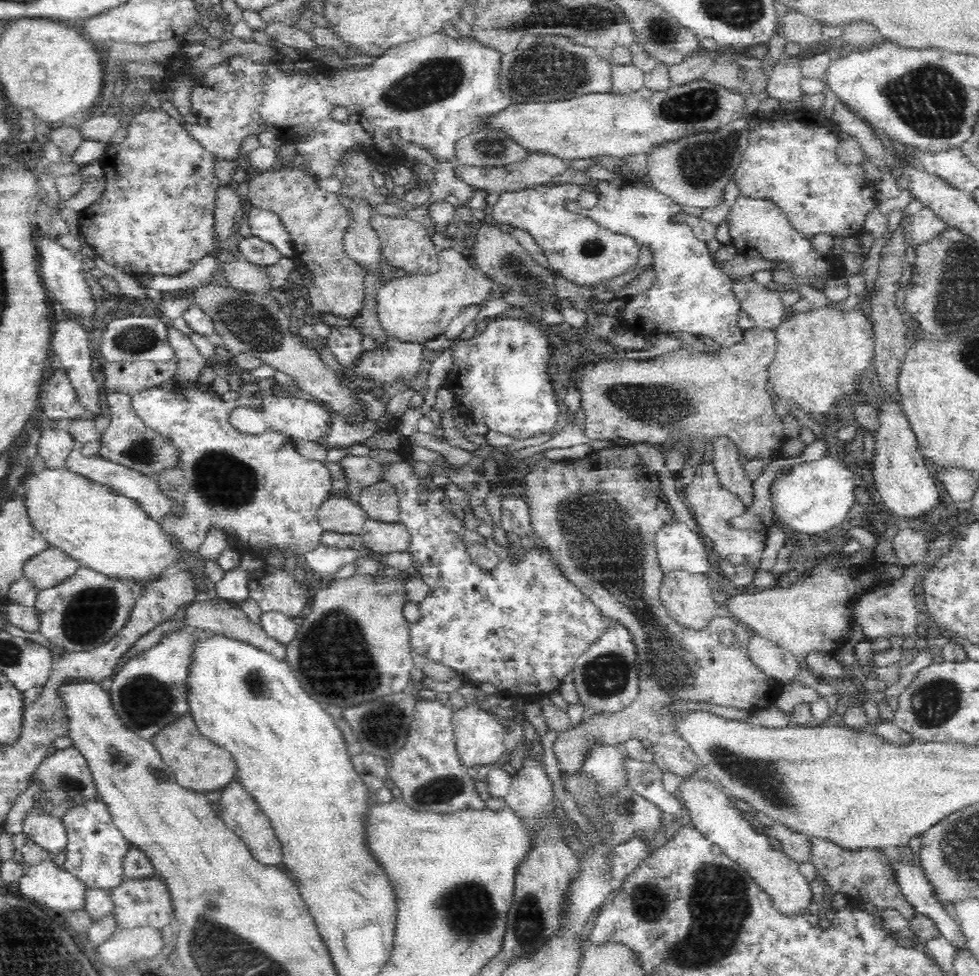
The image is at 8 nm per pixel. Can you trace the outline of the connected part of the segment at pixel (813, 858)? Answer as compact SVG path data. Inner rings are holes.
M818 836L810 837L808 843L810 862L815 866L819 879L824 884L829 884L832 890L847 894L848 900L854 905L870 902L880 911L892 908L908 920L916 914L915 908L908 902L898 883L897 868L886 854L878 849L851 851Z

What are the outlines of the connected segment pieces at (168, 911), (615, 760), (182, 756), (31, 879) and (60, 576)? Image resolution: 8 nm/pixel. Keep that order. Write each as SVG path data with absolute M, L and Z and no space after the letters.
M155 876L148 879L124 879L122 884L116 888L110 889L114 897L113 913L118 919L119 928L136 928L143 926L152 926L162 929L170 924L173 918L173 906L166 883Z
M598 746L590 752L580 769L586 775L594 775L599 784L596 789L607 795L618 787L626 785L627 780L622 766L624 753L626 751L619 746Z
M192 714L182 716L172 724L168 724L152 741L164 763L174 769L176 780L187 789L199 792L221 791L227 784L236 780L237 764L230 752L206 738L197 727Z
M50 858L27 866L27 871L16 885L16 892L25 899L35 900L38 904L44 904L54 911L68 911L84 909L87 884L77 876L70 874L65 868L59 867L55 860Z
M50 546L26 560L23 572L36 591L44 591L67 580L80 567L76 560L70 559L62 550Z

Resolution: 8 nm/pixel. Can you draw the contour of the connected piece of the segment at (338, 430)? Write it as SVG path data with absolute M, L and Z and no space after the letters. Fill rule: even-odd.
M333 413L332 430L324 440L318 440L327 450L333 447L351 447L354 444L363 444L372 438L377 432L376 421L366 418L366 420L350 424L342 413Z

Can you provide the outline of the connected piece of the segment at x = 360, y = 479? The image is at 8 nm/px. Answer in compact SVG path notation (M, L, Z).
M349 455L338 464L344 469L348 481L348 490L357 494L364 487L376 484L382 476L381 465L369 455Z

